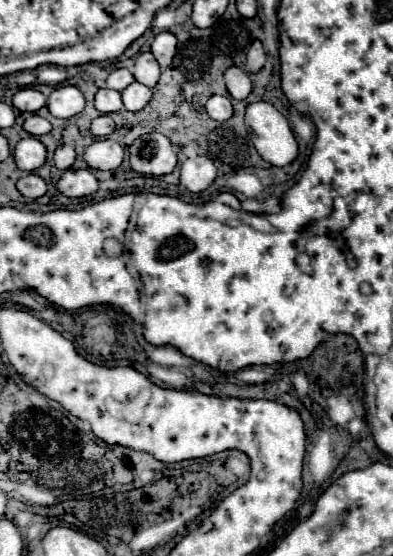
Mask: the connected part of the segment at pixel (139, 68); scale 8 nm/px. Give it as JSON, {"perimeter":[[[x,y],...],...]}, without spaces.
{"perimeter":[[[150,51],[146,53],[140,53],[136,63],[134,63],[134,77],[138,83],[146,85],[146,87],[154,87],[158,83],[158,77],[160,77],[160,65],[158,61],[154,59],[154,55]]]}

